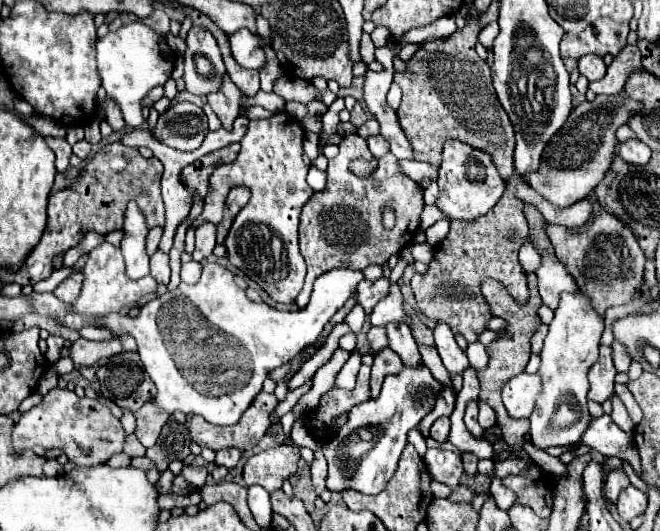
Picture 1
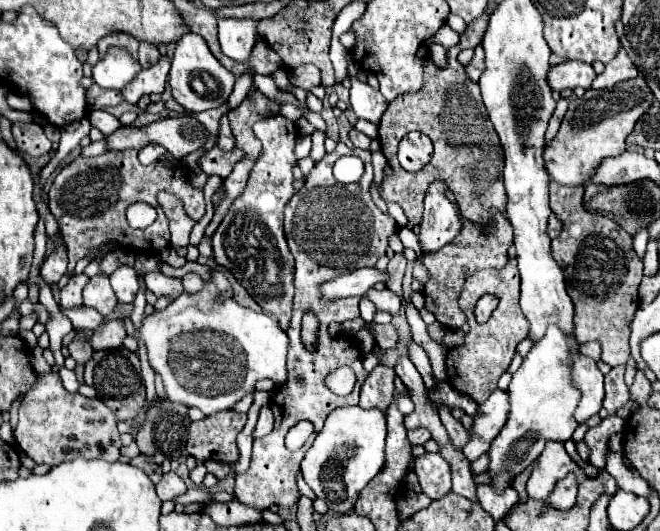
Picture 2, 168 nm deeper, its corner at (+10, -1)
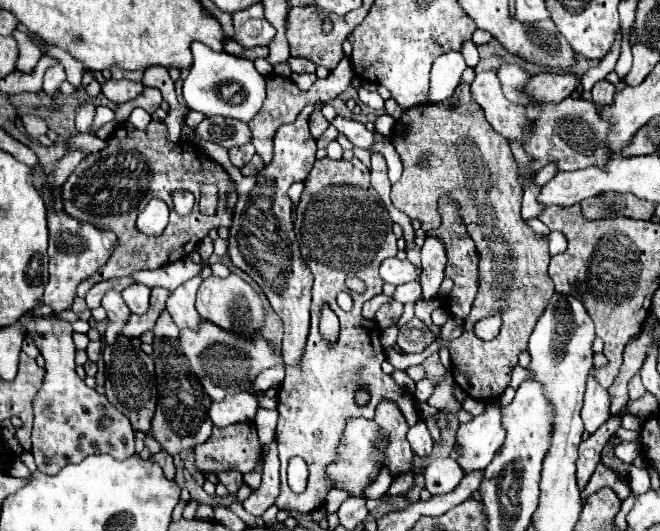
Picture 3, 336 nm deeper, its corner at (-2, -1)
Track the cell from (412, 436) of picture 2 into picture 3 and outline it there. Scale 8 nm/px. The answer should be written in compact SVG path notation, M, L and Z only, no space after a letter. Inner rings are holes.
M418 421L414 427L410 427L408 431L408 441L410 441L410 447L416 455L420 457L428 457L432 453L432 447L434 447L434 439L426 427L424 421Z

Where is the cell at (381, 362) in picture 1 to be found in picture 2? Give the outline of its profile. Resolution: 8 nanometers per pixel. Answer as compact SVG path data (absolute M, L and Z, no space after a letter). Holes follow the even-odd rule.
M378 365L362 385L360 391L360 407L364 409L380 409L386 413L394 397L394 369L386 365Z

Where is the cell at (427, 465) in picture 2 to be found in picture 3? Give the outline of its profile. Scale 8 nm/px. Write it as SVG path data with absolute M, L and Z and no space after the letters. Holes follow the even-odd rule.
M440 457L434 459L426 469L424 469L424 479L426 479L426 489L432 495L444 495L450 493L464 477L462 467L450 459L450 457Z

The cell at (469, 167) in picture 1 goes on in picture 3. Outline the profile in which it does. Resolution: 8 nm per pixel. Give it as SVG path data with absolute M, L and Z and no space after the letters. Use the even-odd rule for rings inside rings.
M426 237L426 243L422 247L422 295L424 299L434 299L438 293L438 287L444 279L444 267L446 267L446 247L440 237Z

